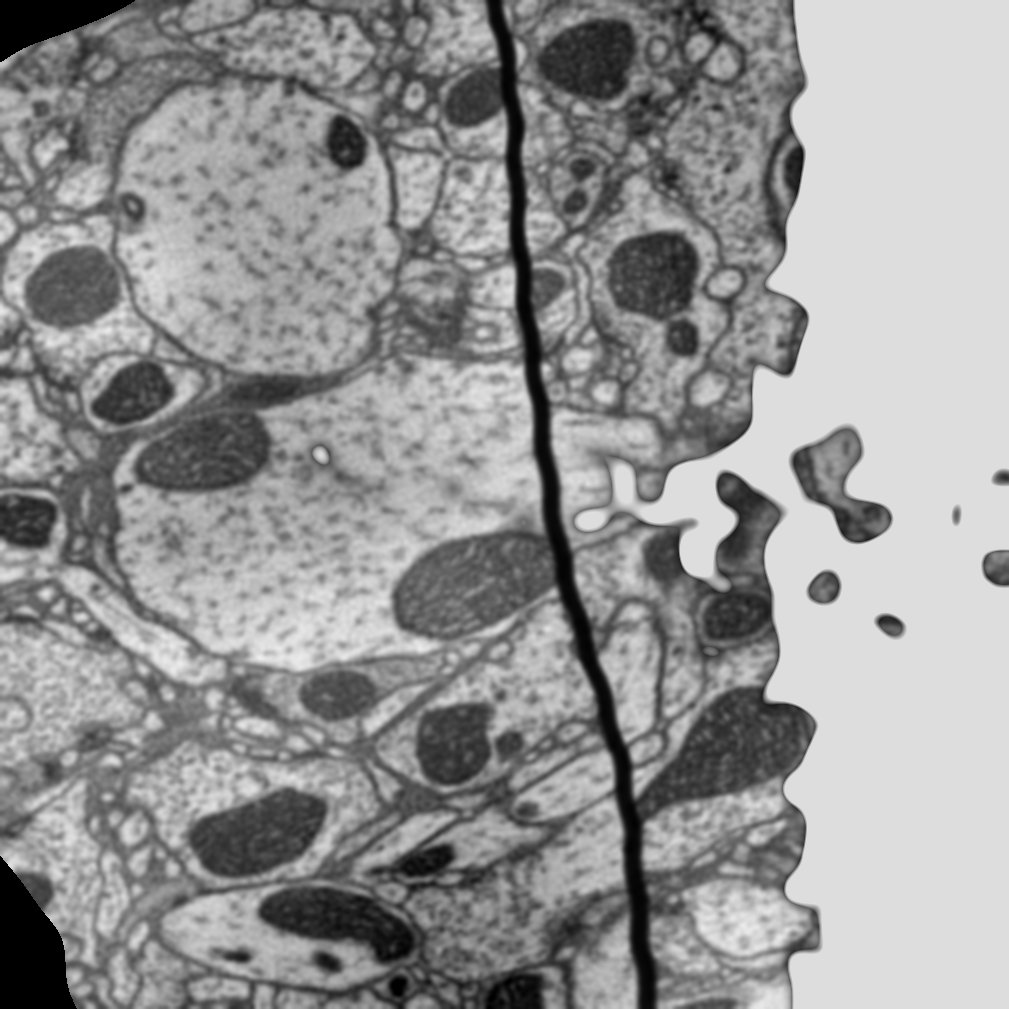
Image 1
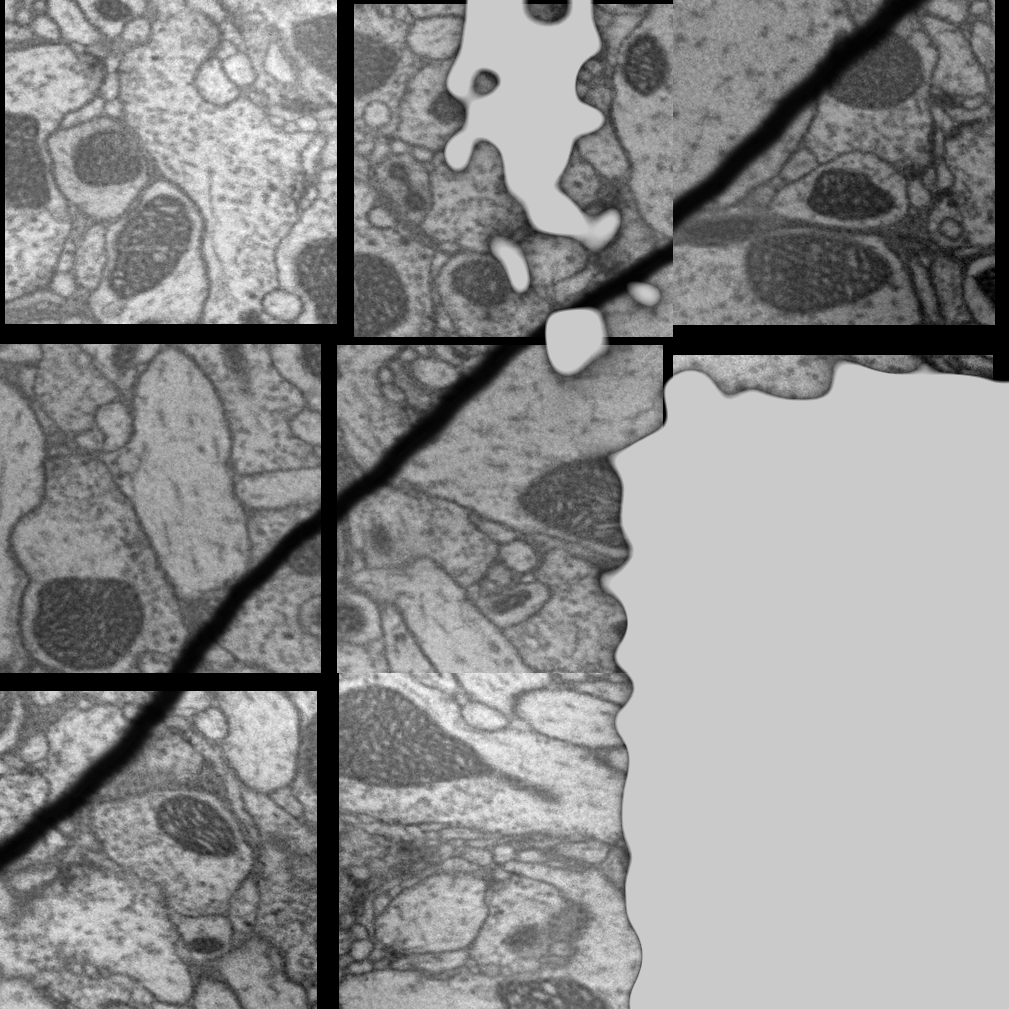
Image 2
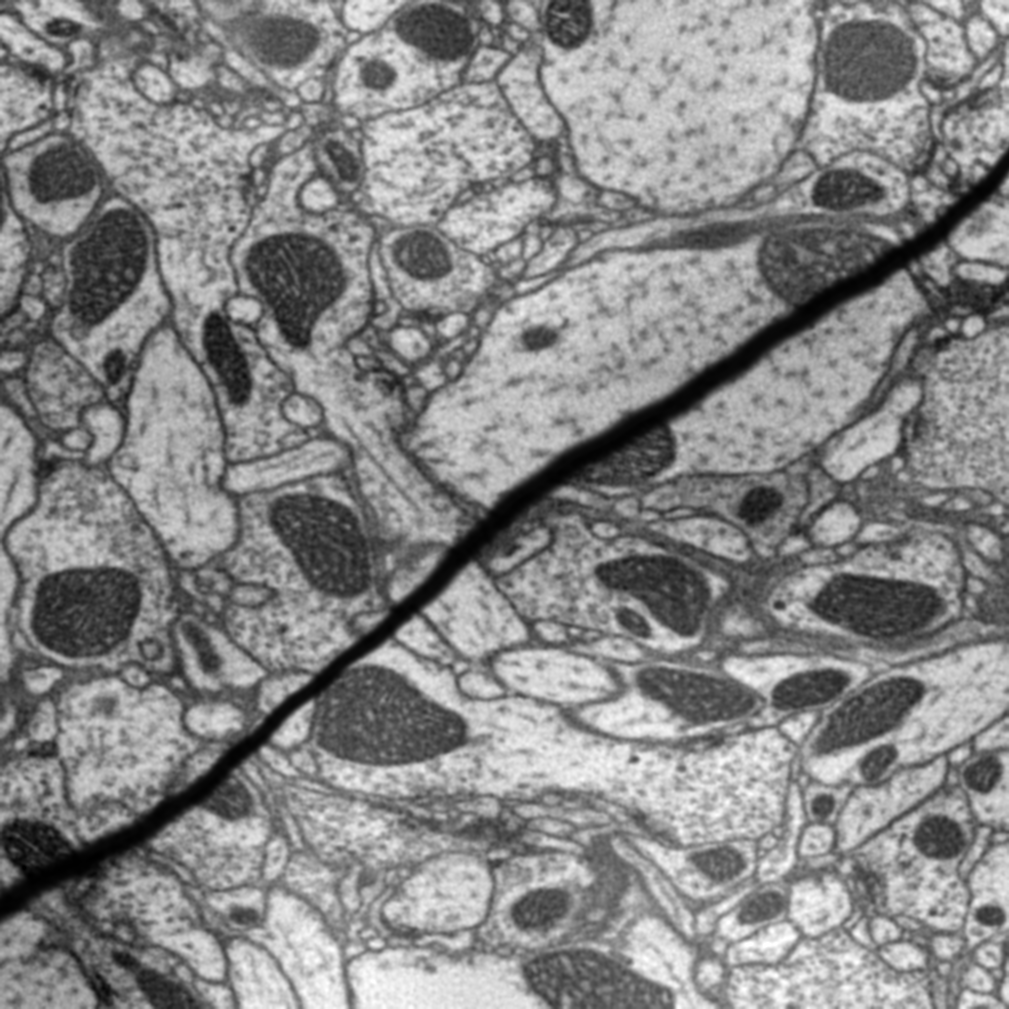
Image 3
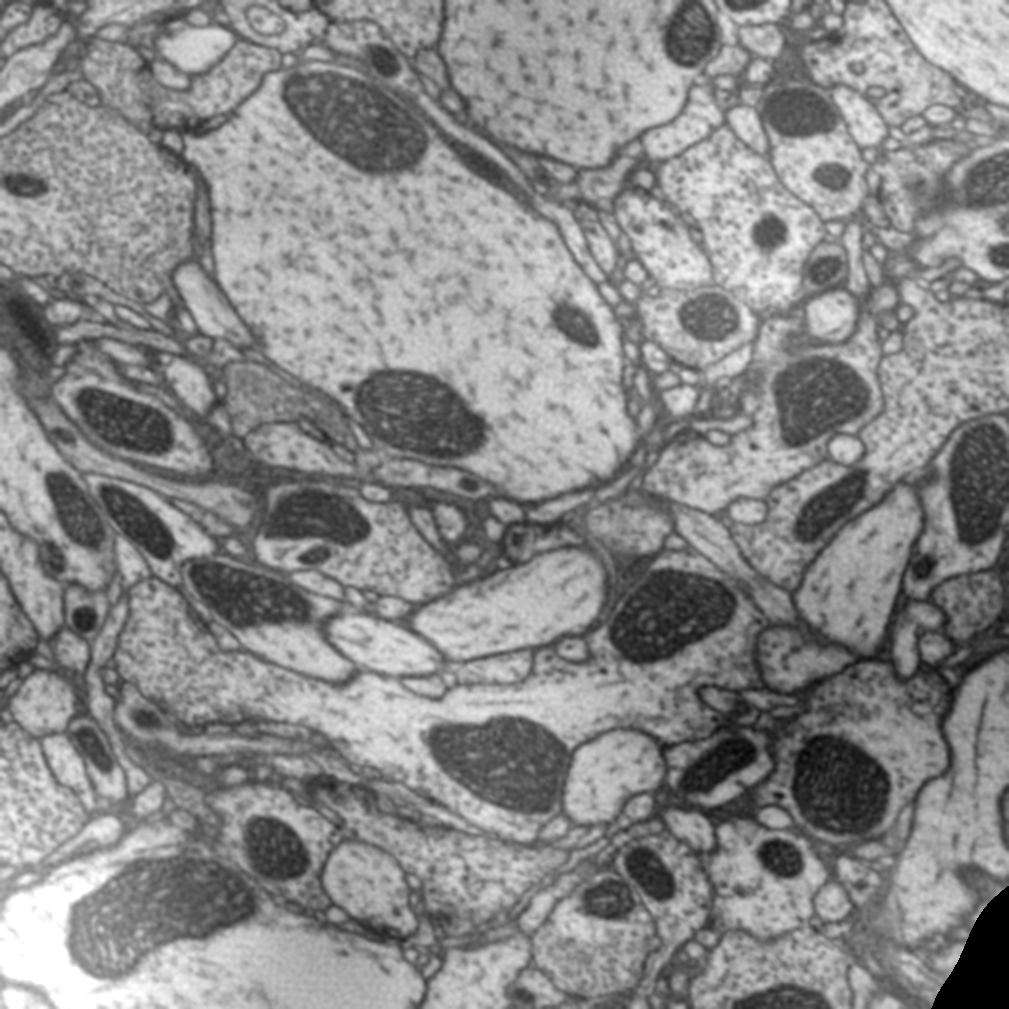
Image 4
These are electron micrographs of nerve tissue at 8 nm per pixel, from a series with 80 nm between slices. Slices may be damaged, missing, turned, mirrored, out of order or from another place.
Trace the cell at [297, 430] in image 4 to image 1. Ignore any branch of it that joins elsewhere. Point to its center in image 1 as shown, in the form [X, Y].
[393, 705]

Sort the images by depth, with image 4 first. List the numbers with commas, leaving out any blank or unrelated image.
4, 3, 2, 1

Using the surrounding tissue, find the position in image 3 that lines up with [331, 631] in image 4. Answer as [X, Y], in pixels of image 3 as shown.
[588, 685]

